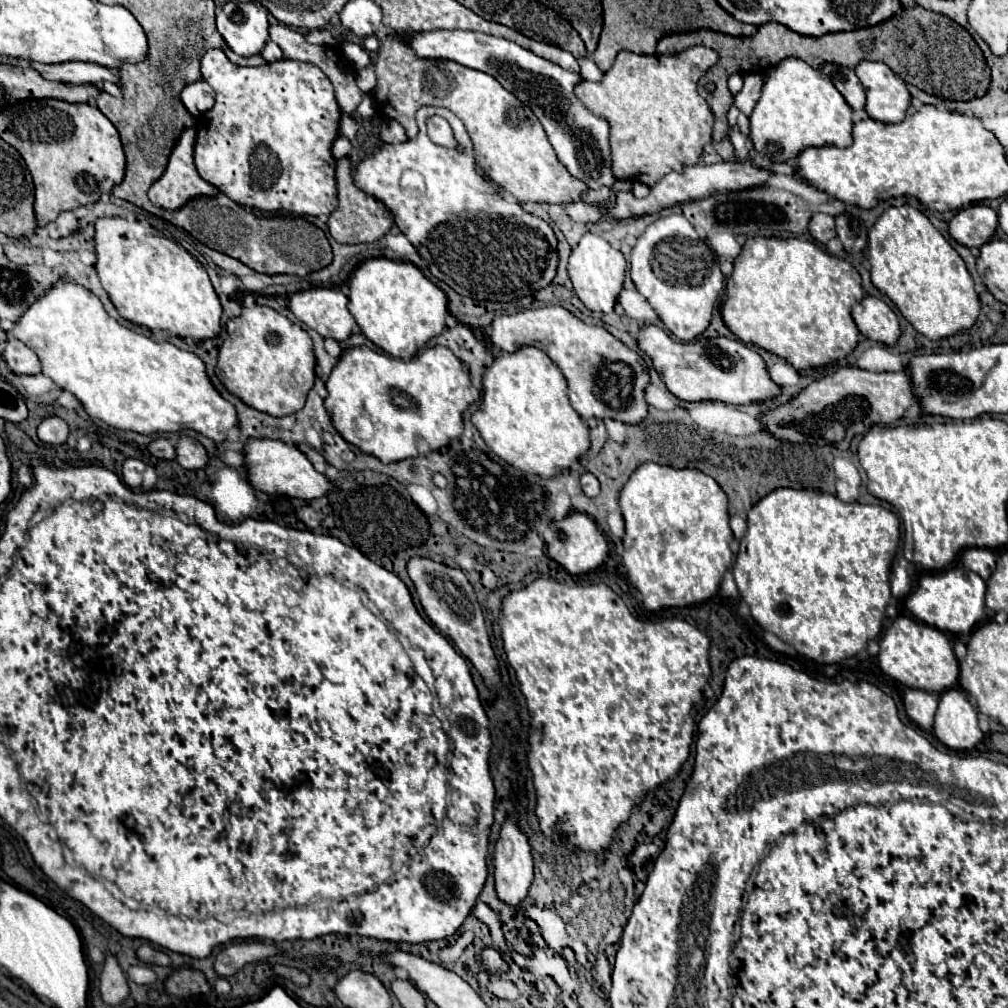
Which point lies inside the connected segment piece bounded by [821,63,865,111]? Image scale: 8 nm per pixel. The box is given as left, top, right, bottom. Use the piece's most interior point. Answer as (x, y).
(843, 78)

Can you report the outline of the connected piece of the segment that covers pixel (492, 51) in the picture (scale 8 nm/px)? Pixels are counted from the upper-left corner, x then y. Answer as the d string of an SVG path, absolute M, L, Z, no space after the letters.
M423 31L403 41L407 41L415 55L423 59L451 59L495 77L507 91L511 91L535 113L559 161L573 177L581 179L589 189L611 187L615 183L615 175L611 171L609 123L603 117L593 115L573 93L573 87L581 81L579 73L571 73L513 41L475 31Z

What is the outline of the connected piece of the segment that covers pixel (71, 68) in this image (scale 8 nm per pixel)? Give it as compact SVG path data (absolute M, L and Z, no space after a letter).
M31 63L31 67L49 81L61 81L69 85L81 85L81 83L101 83L111 81L119 83L119 75L115 71L107 71L105 67L99 67L95 63L61 63L61 65L45 65L45 63Z

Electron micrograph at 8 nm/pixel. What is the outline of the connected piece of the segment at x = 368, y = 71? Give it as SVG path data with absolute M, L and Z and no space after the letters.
M369 65L357 73L357 87L361 91L371 91L375 85L377 85L377 79L375 79L375 67L373 65Z

